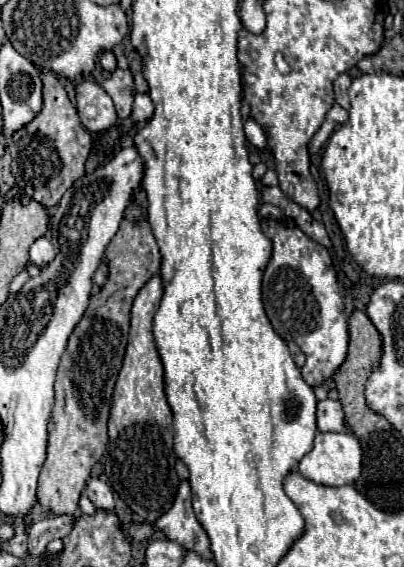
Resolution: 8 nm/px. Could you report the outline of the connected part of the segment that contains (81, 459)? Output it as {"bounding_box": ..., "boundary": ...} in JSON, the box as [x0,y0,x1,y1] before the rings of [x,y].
{"bounding_box":[37,213,161,517],"boundary":[[[145,213],[139,221],[121,221],[119,231],[107,245],[105,259],[109,269],[107,281],[99,293],[91,295],[89,307],[69,337],[67,349],[57,369],[47,459],[37,487],[39,503],[49,517],[75,513],[91,467],[101,459],[107,447],[111,393],[125,355],[131,303],[137,291],[161,269],[161,251]]]}

